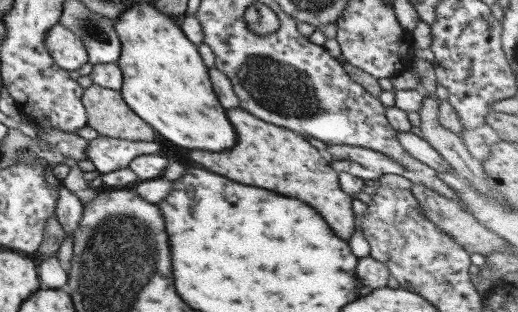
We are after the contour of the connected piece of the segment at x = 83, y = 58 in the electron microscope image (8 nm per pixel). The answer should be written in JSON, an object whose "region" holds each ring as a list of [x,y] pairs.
{"region":[[[59,23],[48,28],[43,42],[49,56],[60,69],[78,70],[87,62],[87,53],[80,38]]]}

